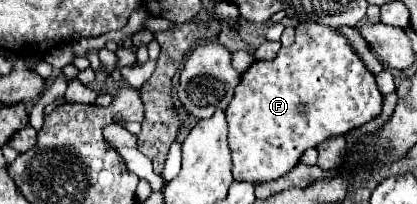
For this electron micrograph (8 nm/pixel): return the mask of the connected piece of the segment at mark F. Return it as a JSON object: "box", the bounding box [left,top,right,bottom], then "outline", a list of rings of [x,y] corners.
{"box":[226,23,382,185],"outline":[[[298,23],[296,25],[296,41],[290,45],[290,47],[282,47],[276,55],[276,59],[272,61],[254,61],[250,65],[250,69],[246,73],[242,73],[240,77],[240,83],[234,91],[234,97],[226,109],[226,117],[228,117],[228,123],[230,123],[230,149],[232,149],[232,157],[234,157],[234,179],[236,181],[248,181],[252,185],[256,183],[266,183],[266,181],[276,181],[280,179],[282,175],[286,175],[302,157],[302,153],[308,149],[308,147],[316,147],[320,145],[322,141],[334,137],[334,135],[346,135],[350,129],[354,127],[360,127],[364,125],[366,121],[374,119],[378,113],[382,111],[382,93],[378,91],[378,85],[376,85],[376,77],[372,71],[368,71],[368,67],[364,65],[364,61],[358,57],[356,49],[350,45],[350,41],[338,33],[336,29],[332,27],[322,27],[320,23]]]}

